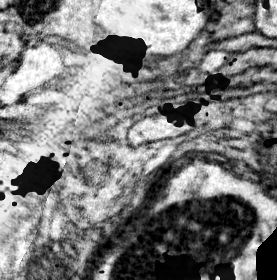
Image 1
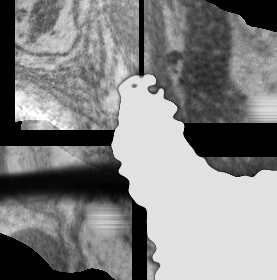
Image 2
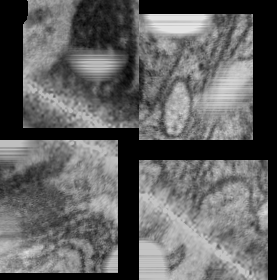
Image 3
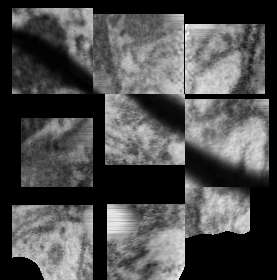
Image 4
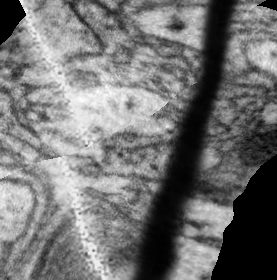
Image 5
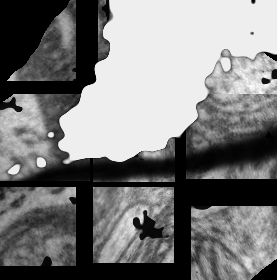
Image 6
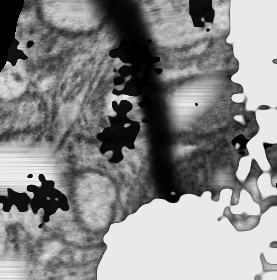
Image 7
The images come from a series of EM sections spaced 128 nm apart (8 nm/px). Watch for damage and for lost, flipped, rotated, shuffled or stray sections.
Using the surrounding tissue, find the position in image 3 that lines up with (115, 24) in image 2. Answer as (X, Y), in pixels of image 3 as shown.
(51, 215)

